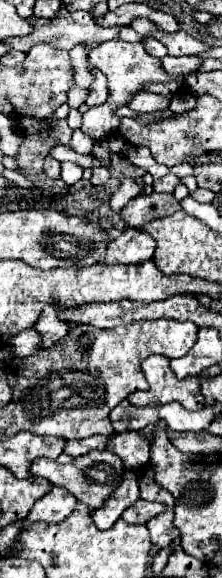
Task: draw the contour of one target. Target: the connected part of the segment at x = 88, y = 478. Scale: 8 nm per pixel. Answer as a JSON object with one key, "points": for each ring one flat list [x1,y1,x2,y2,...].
{"points":[[94,450,80,458,74,458,74,456,68,456,62,452,56,460,48,460,48,458,34,460,30,466,30,474,50,480,54,486,64,488,76,500,84,502,90,508,100,508,100,506,104,506,104,500,116,490,116,476,118,476,118,486,120,486,122,476,124,476,124,466,122,466,120,458,108,450,104,450,104,452]]}

